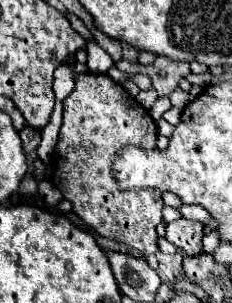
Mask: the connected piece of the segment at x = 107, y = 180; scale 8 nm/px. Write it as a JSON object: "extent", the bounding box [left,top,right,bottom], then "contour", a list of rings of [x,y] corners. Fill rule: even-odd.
{"extent":[55,73,165,257],"contour":[[[93,73],[75,79],[75,89],[63,103],[63,125],[55,147],[55,185],[93,231],[121,241],[145,257],[159,251],[155,229],[163,223],[161,209],[165,203],[159,189],[119,191],[113,177],[113,155],[127,145],[149,151],[155,149],[155,141],[157,125],[153,117],[119,83]]]}

